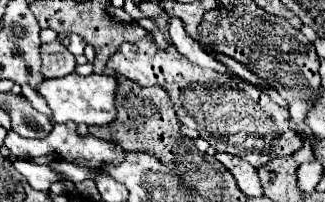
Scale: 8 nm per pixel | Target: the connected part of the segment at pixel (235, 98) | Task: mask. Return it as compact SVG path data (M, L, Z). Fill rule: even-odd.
M148 33L136 43L122 43L108 59L108 69L122 73L140 85L164 87L180 123L198 131L216 151L242 157L254 167L266 167L272 159L292 155L298 149L296 133L290 129L290 115L286 109L238 77L194 65L174 45L160 49L154 41L154 33Z

